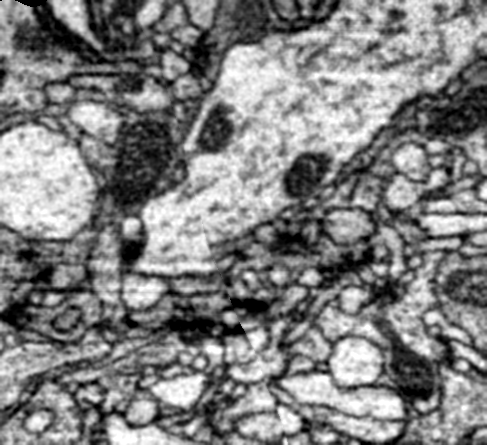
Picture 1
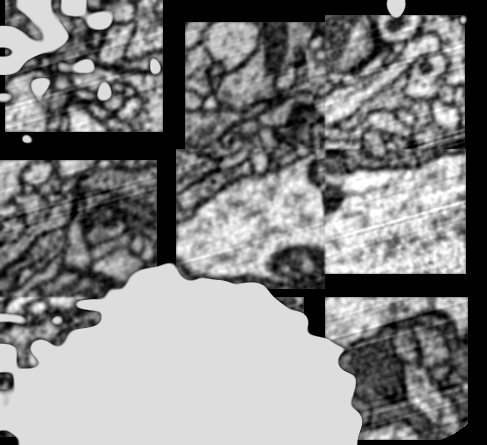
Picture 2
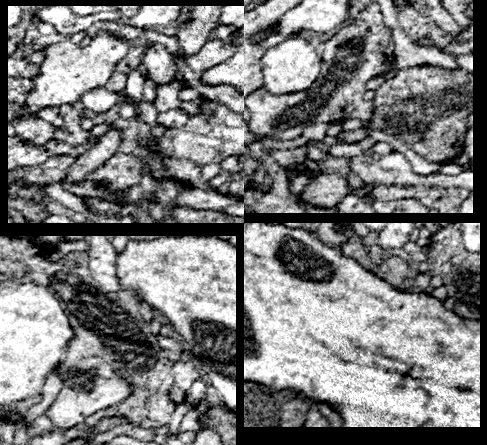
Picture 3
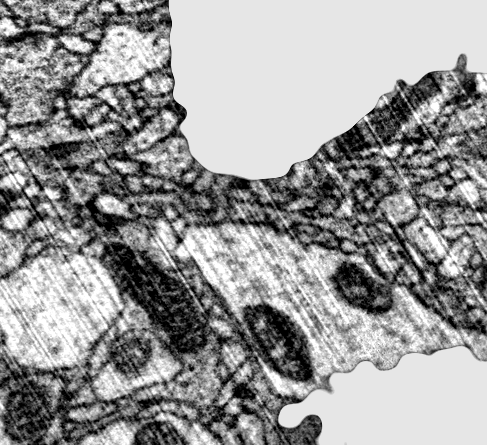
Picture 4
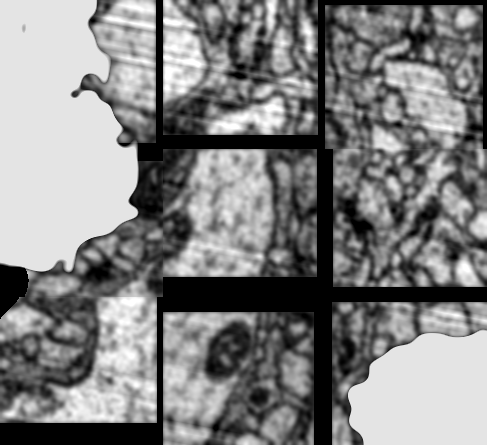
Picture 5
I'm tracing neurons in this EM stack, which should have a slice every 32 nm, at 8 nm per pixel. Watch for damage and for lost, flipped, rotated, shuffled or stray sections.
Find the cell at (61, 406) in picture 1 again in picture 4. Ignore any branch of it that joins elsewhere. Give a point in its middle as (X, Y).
(26, 74)

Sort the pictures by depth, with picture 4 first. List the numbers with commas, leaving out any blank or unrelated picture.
4, 3, 2, 5, 1

